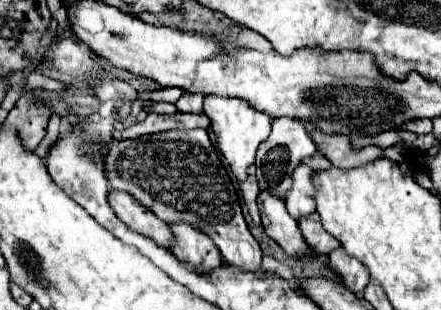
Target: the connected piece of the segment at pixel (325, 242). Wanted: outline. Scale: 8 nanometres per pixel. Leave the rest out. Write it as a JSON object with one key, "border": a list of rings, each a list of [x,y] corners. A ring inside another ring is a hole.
{"border":[[[316,212],[300,218],[298,224],[300,224],[300,230],[302,230],[302,236],[304,236],[306,244],[312,250],[316,250],[318,254],[330,254],[332,250],[336,250],[340,246],[340,242],[322,228],[320,216]]]}

